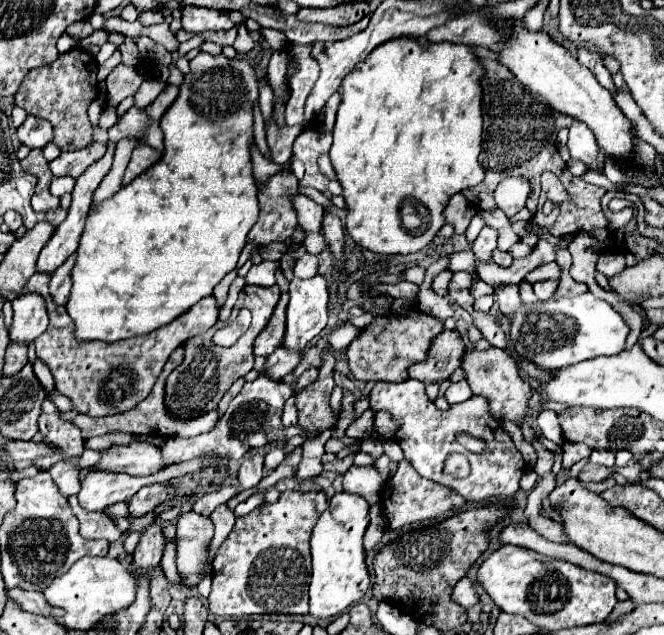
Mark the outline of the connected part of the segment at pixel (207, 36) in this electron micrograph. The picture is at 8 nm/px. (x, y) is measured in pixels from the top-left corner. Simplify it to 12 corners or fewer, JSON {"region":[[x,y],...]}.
{"region":[[235,28],[229,32],[203,32],[203,40],[221,46],[231,46],[237,36]]}

